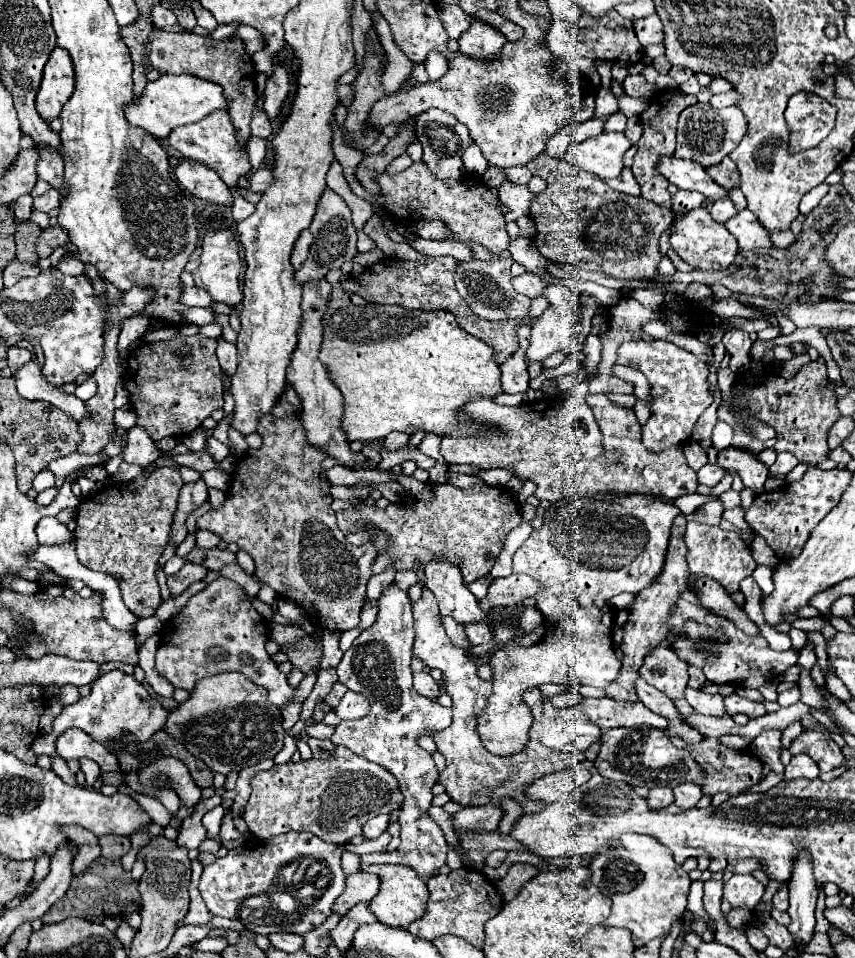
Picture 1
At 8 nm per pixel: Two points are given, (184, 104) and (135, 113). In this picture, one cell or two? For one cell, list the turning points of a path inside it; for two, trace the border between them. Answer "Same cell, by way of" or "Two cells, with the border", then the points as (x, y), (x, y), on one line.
Same cell, by way of (160, 102)

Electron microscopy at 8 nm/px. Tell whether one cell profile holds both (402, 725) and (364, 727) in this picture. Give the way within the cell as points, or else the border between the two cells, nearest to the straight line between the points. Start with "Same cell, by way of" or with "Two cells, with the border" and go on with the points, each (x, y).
Same cell, by way of (383, 727)

